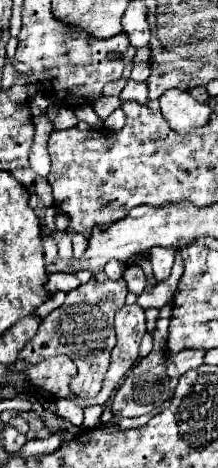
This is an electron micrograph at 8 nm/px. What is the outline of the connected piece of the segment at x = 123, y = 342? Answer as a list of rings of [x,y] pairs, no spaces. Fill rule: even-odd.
[[[138,303],[124,305],[116,311],[116,347],[112,349],[112,361],[104,377],[104,387],[98,393],[98,397],[92,399],[92,405],[110,401],[120,379],[136,363],[138,345],[144,333],[146,333],[146,319],[144,319],[144,309]]]

